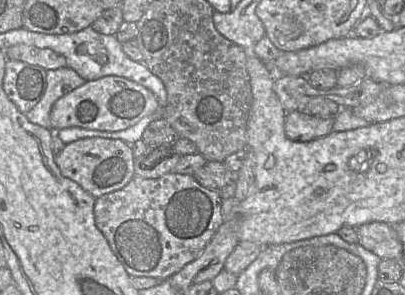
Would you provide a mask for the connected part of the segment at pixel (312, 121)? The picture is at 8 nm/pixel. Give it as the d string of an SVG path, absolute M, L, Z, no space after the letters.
M302 111L286 112L284 130L286 136L298 142L324 137L333 131L334 117L318 117Z

